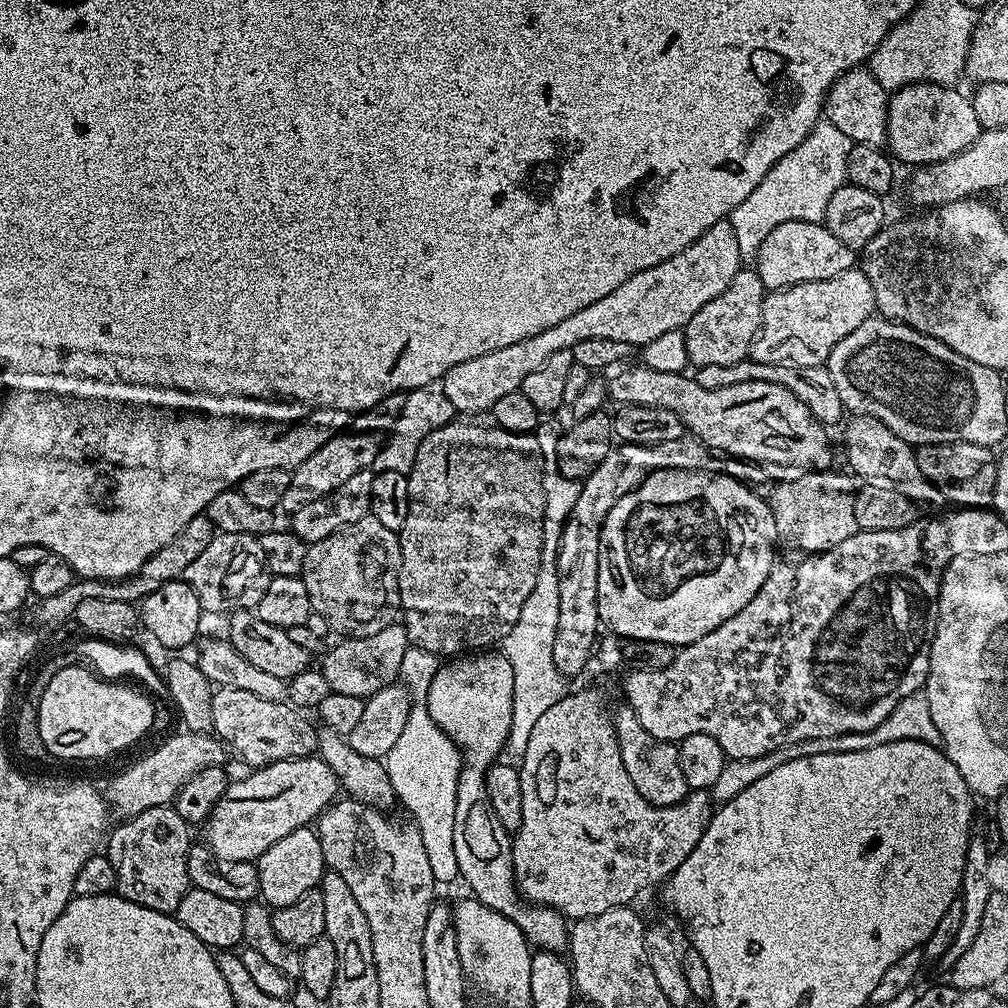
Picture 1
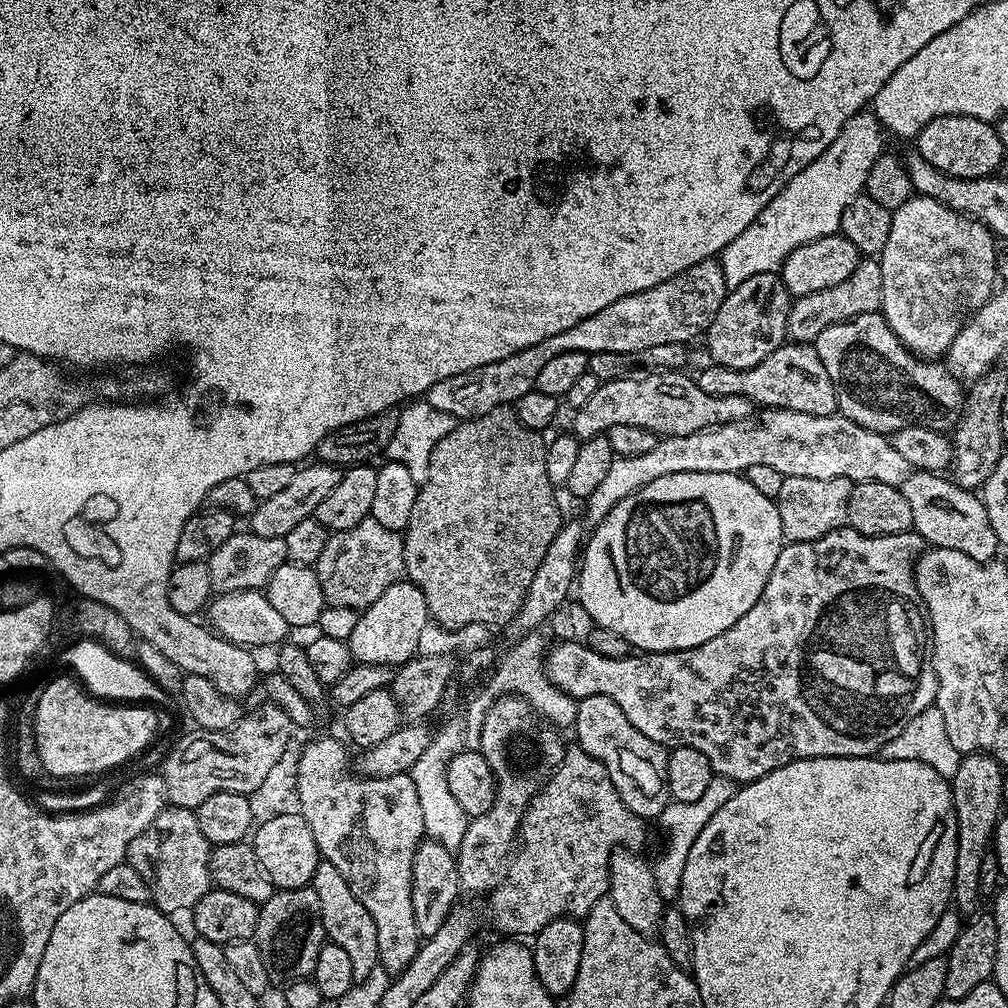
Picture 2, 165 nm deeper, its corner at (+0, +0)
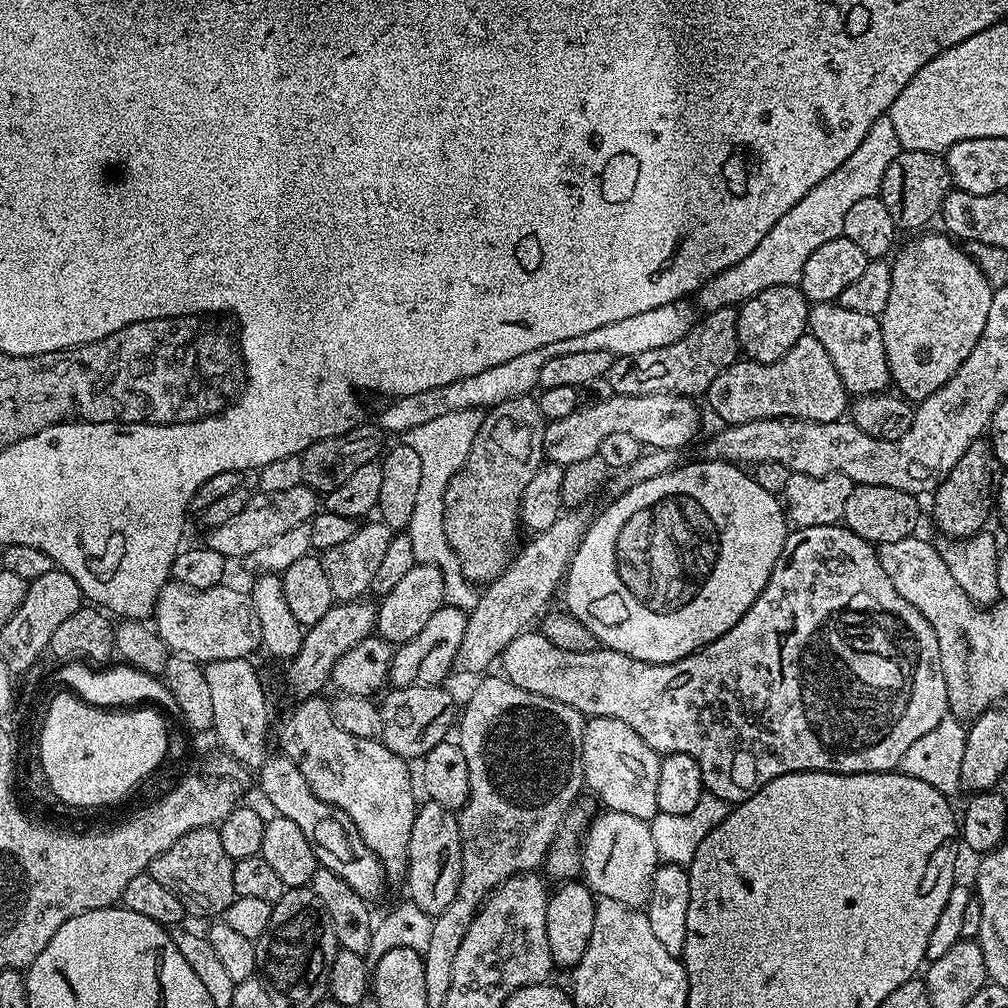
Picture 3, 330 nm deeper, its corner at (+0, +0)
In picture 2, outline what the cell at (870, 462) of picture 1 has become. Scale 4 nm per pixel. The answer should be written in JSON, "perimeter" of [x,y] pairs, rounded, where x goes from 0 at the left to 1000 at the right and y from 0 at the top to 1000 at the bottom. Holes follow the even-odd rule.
{"perimeter":[[[912,466],[902,467],[891,483],[903,501],[905,523],[918,541],[951,546],[975,560],[989,555],[988,544],[993,543],[993,538],[986,530],[986,522],[982,522],[982,510],[978,510],[975,495],[967,487],[952,484],[939,471]]]}

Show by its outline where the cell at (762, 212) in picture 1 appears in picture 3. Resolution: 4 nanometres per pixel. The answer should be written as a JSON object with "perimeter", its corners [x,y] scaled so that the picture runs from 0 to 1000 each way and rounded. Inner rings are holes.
{"perimeter":[[[881,114],[872,115],[867,119],[850,149],[839,157],[839,161],[812,185],[800,192],[768,224],[764,224],[764,232],[736,256],[736,260],[728,260],[720,268],[716,268],[708,276],[704,276],[689,291],[688,298],[695,311],[711,310],[717,306],[730,306],[744,296],[756,292],[756,288],[764,288],[768,284],[790,284],[796,276],[796,264],[804,257],[804,252],[812,248],[819,240],[836,234],[839,212],[852,197],[872,193],[875,175],[879,166],[895,150],[888,132],[887,123]]]}

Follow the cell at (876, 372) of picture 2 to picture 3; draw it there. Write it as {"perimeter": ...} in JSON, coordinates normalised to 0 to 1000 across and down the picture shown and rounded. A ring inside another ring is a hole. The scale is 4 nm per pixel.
{"perimeter":[[[831,300],[806,302],[802,307],[801,328],[812,335],[815,343],[819,343],[827,359],[827,367],[831,367],[831,375],[835,375],[835,383],[846,394],[875,389],[885,381],[870,314],[855,312],[851,308],[839,308]]]}

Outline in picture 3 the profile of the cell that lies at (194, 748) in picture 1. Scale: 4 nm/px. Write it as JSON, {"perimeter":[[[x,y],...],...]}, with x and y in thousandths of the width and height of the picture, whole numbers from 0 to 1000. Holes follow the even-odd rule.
{"perimeter":[[[358,593],[356,595],[347,595],[344,597],[330,598],[327,605],[323,605],[323,609],[319,609],[319,613],[315,613],[315,617],[312,617],[303,626],[302,636],[300,637],[300,645],[296,645],[296,649],[291,651],[286,663],[286,679],[290,682],[290,687],[294,689],[295,695],[304,694],[313,691],[326,678],[331,657],[335,657],[335,653],[339,653],[339,649],[343,649],[343,645],[347,645],[355,637],[359,637],[364,631],[370,630],[373,621],[373,605],[374,600],[368,599],[368,594]]]}

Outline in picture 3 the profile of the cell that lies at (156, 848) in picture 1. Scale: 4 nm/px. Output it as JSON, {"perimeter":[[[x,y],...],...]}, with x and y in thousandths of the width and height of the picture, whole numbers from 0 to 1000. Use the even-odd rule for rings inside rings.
{"perimeter":[[[213,820],[197,821],[188,823],[181,831],[177,831],[177,835],[173,835],[173,839],[169,839],[169,843],[165,843],[160,849],[153,851],[149,864],[153,871],[157,871],[157,875],[161,875],[161,879],[165,879],[169,883],[173,883],[173,887],[177,887],[177,891],[183,897],[183,904],[188,910],[218,911],[235,890],[232,887],[231,856],[232,854],[224,847],[224,843],[220,843],[220,831],[217,824]]]}

